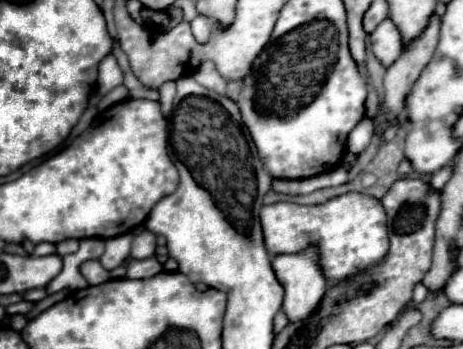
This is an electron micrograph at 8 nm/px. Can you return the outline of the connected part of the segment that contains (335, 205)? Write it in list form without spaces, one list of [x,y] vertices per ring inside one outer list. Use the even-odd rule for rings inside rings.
[[[347,192],[317,206],[303,206],[293,202],[263,206],[261,226],[265,248],[271,256],[297,254],[307,250],[309,246],[317,246],[319,266],[329,286],[335,286],[347,276],[361,274],[367,268],[381,264],[389,250],[387,214],[377,198],[361,192]]]

